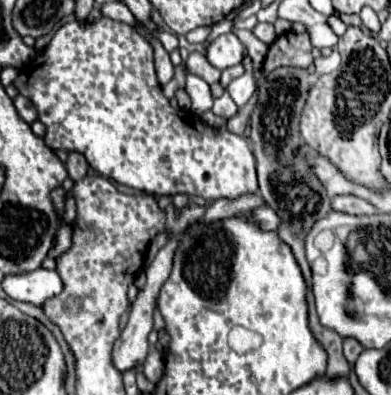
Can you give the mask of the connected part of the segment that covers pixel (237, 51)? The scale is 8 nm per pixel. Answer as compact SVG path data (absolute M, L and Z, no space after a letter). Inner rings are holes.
M228 32L218 36L214 42L210 42L206 56L212 66L216 66L218 70L224 70L234 64L240 64L244 56L244 46L234 32Z

